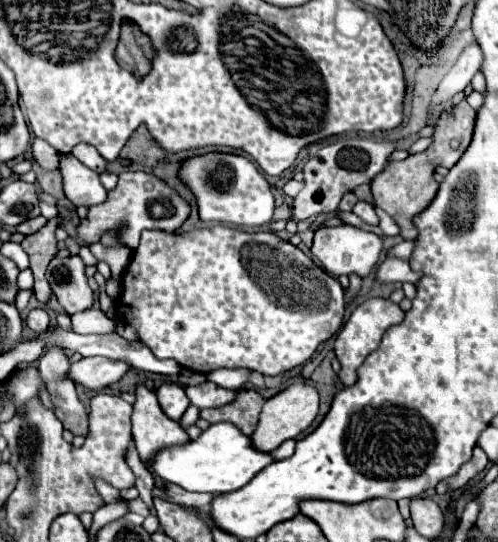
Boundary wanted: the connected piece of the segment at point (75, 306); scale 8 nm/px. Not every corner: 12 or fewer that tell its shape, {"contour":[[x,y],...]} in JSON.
{"contour":[[79,256],[51,260],[47,282],[69,316],[91,308]]}

